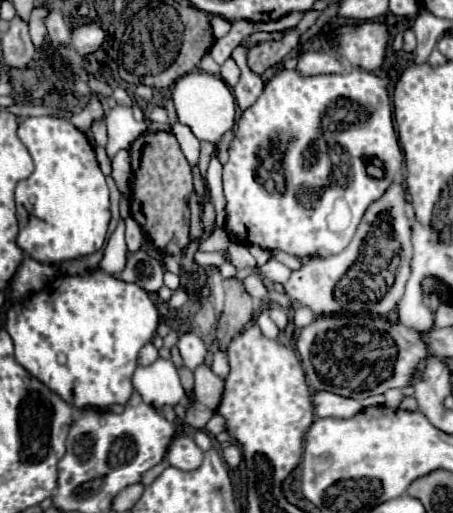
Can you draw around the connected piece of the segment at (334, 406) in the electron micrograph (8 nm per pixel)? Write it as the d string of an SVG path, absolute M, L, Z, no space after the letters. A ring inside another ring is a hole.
M320 391L314 395L314 411L316 411L316 417L348 419L348 417L354 417L358 411L362 411L362 403L356 399L346 399L334 393Z

